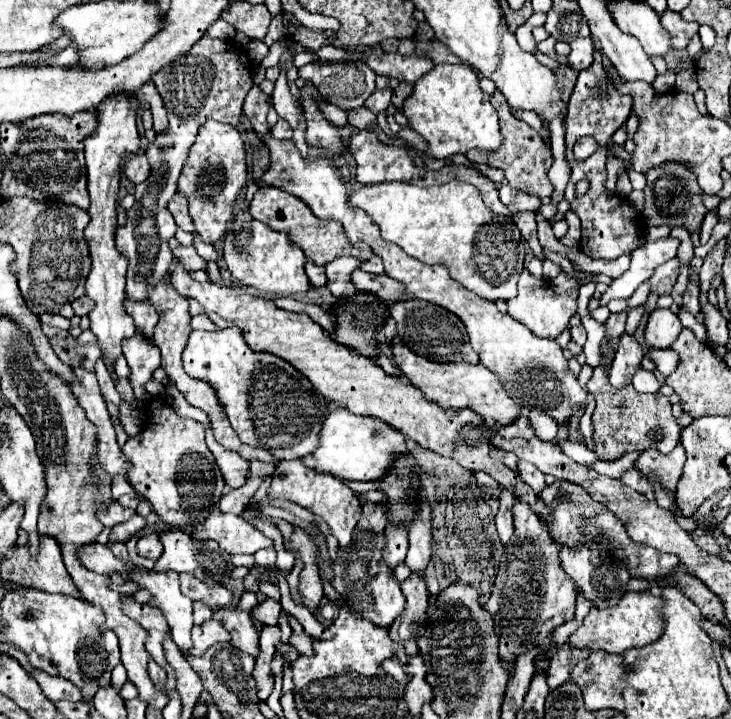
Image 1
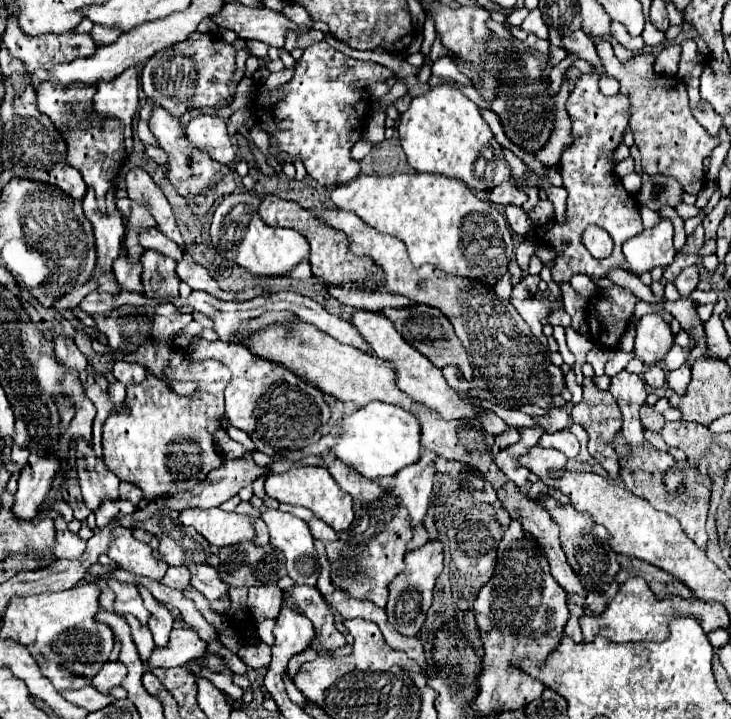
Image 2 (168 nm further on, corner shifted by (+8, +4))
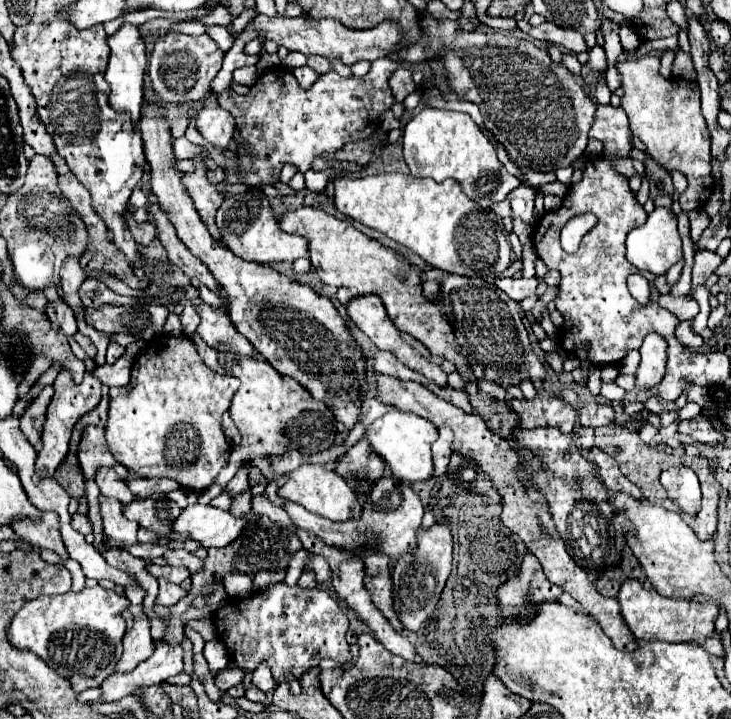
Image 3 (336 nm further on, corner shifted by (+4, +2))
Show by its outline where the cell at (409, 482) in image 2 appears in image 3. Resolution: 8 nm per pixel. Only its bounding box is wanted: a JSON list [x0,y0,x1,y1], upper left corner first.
[432,429,452,477]

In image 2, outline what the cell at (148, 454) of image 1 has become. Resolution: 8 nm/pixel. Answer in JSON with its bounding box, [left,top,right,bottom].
[102,351,232,497]

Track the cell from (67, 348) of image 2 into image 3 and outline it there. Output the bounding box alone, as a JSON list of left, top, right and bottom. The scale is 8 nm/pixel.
[54,299,78,335]

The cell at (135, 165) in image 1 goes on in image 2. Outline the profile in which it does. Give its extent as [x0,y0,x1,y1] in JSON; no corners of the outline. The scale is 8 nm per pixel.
[126,169,184,249]

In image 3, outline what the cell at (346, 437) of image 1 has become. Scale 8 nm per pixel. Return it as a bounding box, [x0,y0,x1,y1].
[366,409,438,481]

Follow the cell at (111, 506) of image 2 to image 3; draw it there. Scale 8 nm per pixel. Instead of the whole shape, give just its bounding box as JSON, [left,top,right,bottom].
[96,469,136,505]

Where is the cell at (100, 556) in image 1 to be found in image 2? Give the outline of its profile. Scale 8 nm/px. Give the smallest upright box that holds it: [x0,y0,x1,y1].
[52,517,86,559]

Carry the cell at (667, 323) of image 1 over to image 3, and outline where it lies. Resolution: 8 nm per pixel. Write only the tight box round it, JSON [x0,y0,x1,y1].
[636,333,666,389]

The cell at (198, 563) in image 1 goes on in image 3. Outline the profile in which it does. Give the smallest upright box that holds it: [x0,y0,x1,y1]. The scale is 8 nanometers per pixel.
[122,493,182,537]

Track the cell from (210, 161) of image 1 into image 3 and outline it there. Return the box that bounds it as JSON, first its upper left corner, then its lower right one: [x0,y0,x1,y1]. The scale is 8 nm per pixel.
[196,107,234,149]

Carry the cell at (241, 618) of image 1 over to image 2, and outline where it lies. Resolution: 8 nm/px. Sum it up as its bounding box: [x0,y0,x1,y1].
[184,561,228,603]

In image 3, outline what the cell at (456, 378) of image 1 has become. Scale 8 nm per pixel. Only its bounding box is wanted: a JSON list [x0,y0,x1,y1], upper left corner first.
[346,295,448,387]

